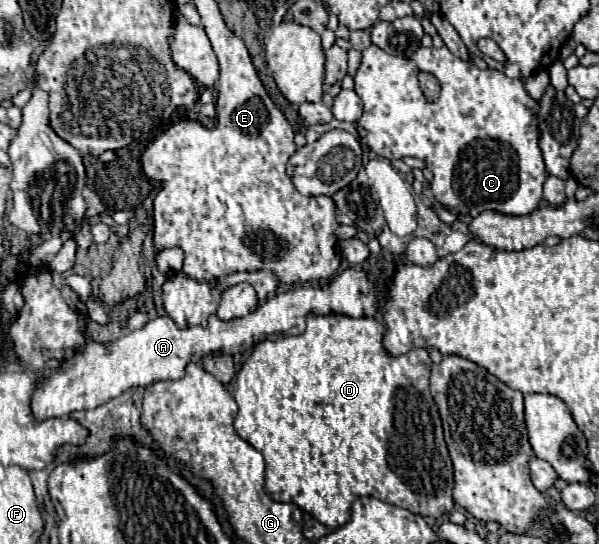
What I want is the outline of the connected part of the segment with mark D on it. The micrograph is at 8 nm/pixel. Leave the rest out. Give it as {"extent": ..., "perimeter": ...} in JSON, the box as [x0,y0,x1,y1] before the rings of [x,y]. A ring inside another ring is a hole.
{"extent":[234,313,454,525],"perimeter":[[[310,313],[310,315],[306,315],[306,331],[302,335],[280,337],[274,341],[260,341],[236,375],[234,399],[238,403],[238,417],[234,419],[234,429],[244,441],[248,441],[254,449],[258,449],[264,455],[264,461],[266,461],[264,489],[266,489],[268,497],[274,501],[280,501],[280,503],[298,505],[302,511],[316,517],[322,525],[326,525],[326,495],[334,503],[340,501],[340,497],[350,501],[350,511],[342,511],[342,515],[340,515],[346,519],[350,519],[354,501],[358,497],[376,497],[380,501],[408,509],[414,515],[422,515],[422,517],[432,515],[438,519],[442,513],[454,511],[454,499],[452,499],[454,469],[452,469],[452,461],[450,461],[450,455],[448,455],[448,449],[446,449],[446,443],[442,437],[442,429],[438,423],[440,421],[438,409],[436,409],[430,389],[428,389],[428,379],[430,379],[430,369],[432,369],[428,351],[412,349],[402,357],[390,357],[390,355],[386,355],[386,351],[382,347],[382,337],[376,337],[376,333],[384,333],[384,325],[380,321],[376,321],[374,317],[354,319],[354,317],[340,315],[340,313],[328,313],[328,315]]]}

